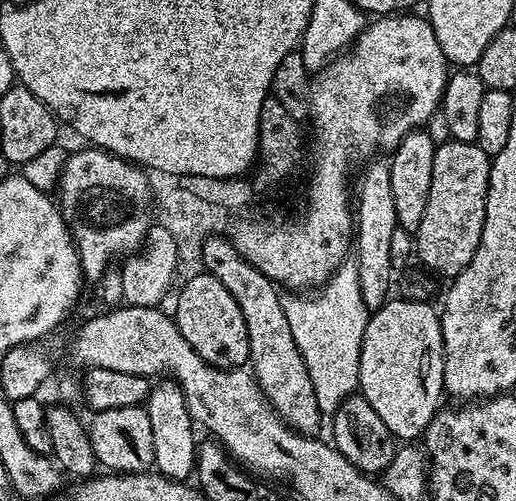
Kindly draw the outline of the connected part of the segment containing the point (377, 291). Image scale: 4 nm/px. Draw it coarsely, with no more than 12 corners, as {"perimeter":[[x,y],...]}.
{"perimeter":[[390,164],[357,185],[354,254],[365,307],[387,304],[399,228]]}

